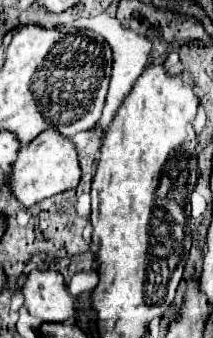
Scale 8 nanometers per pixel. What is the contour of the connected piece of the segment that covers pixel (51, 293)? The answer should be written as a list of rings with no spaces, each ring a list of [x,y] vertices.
[[[34,270],[32,274],[26,276],[26,284],[22,286],[20,292],[26,298],[24,306],[28,308],[28,312],[40,318],[42,322],[66,322],[76,316],[76,302],[66,290],[64,276],[56,270]]]

